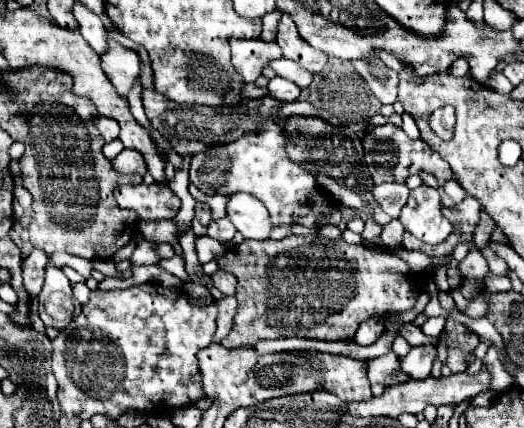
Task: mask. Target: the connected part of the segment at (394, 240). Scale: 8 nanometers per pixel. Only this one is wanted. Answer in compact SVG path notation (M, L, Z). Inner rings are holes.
M395 219L395 221L391 221L391 223L387 223L387 225L383 227L381 239L383 239L383 243L385 243L387 247L399 247L401 241L403 241L403 233L405 233L403 225Z

